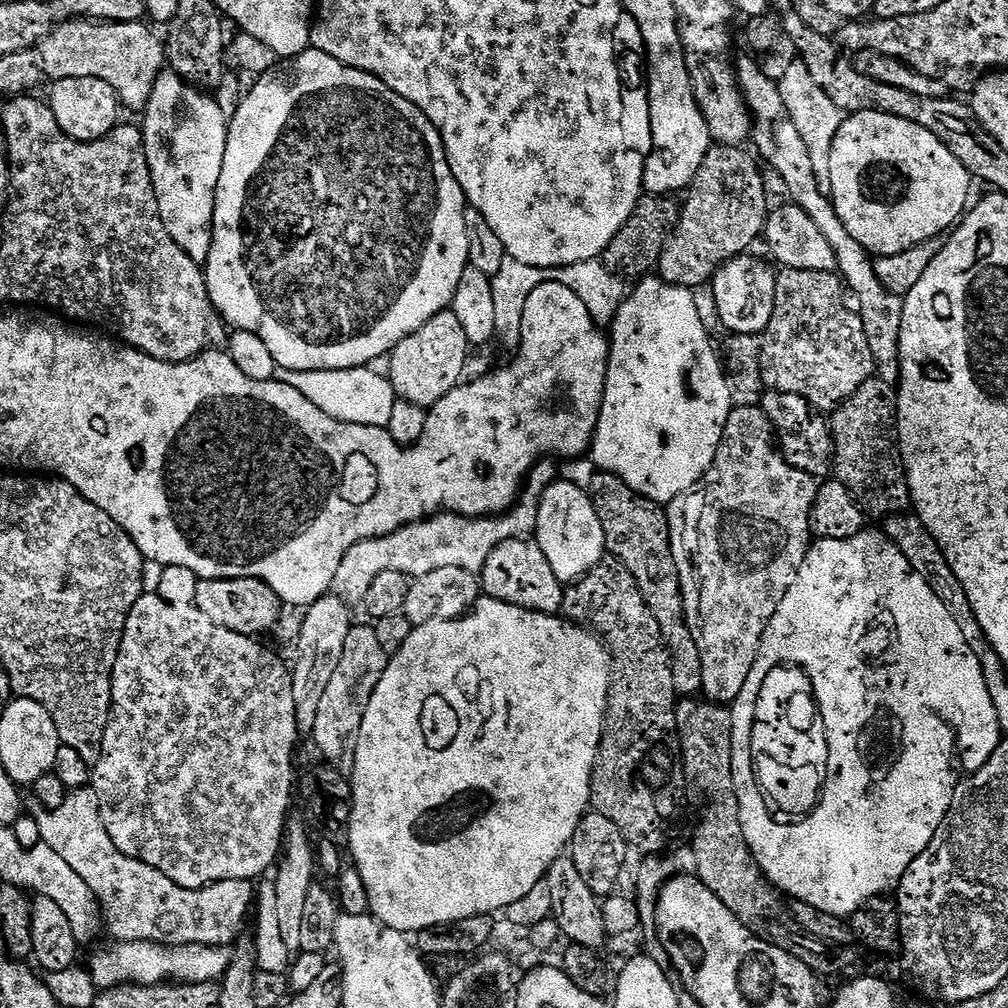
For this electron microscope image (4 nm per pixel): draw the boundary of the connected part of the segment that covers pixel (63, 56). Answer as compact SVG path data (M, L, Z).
M83 18L56 25L38 46L41 71L49 81L66 78L98 78L110 84L117 99L136 112L143 111L153 90L153 82L166 64L165 43L153 36L141 21L90 21Z

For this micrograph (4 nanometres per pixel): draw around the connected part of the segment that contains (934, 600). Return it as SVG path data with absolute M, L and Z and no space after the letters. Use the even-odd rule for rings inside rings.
M863 530L858 535L844 540L817 539L809 547L804 566L800 570L800 577L796 579L786 598L782 598L782 606L778 606L774 618L770 618L768 629L764 631L760 643L762 655L750 670L750 678L746 678L748 690L761 689L764 676L770 668L810 668L816 680L812 692L816 700L814 708L818 714L818 724L824 734L826 760L822 768L822 780L818 782L812 804L800 812L784 812L768 818L764 810L764 798L758 791L758 782L754 782L754 758L751 754L744 756L744 768L741 767L738 772L738 784L743 789L739 793L742 830L746 834L750 850L756 855L764 875L780 889L781 893L789 897L797 896L797 901L807 902L815 911L855 914L869 903L867 900L871 896L878 895L883 888L891 889L901 880L912 859L930 846L934 834L948 817L948 812L952 808L952 798L958 791L956 767L960 764L960 756L964 756L965 773L971 774L992 757L1002 739L998 714L990 690L986 686L986 678L982 674L980 659L974 654L966 638L962 638L962 630L958 630L958 622L952 616L951 607L935 590L937 591L925 577L913 570L902 550L898 550L898 546L893 544L883 531Z

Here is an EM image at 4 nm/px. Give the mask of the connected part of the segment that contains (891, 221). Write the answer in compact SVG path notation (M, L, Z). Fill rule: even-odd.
M881 112L851 113L851 115L843 121L840 131L837 136L833 138L833 142L827 149L827 152L828 184L832 187L830 199L836 210L837 217L841 219L845 224L846 230L853 235L854 239L858 240L861 246L863 246L869 254L875 254L877 257L893 256L899 252L910 250L914 246L918 246L927 240L943 237L945 233L947 233L949 229L965 215L966 209L969 207L970 199L968 200L968 195L972 192L974 177L969 174L966 170L966 166L962 164L959 158L956 157L941 140L932 134L930 130L923 128L906 118L898 118L897 116L882 114Z

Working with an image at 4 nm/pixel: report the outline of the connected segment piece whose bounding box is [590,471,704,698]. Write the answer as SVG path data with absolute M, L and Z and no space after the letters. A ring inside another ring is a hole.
M597 471L595 475L590 495L598 510L602 530L606 534L606 549L615 559L624 563L630 574L634 574L634 582L638 582L638 590L642 590L646 606L650 606L650 614L658 618L658 626L672 656L677 697L699 697L704 691L702 654L698 652L698 642L694 642L684 617L684 599L670 546L668 513L650 498L630 490L630 486L622 482L622 478L601 471Z

